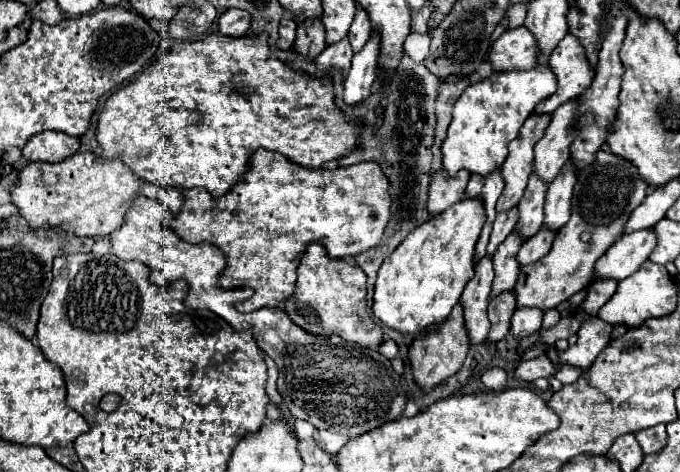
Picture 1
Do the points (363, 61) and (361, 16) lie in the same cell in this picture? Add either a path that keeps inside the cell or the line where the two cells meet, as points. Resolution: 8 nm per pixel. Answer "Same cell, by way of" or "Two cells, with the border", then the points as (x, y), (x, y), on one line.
Two cells, with the border (353, 55), (356, 55), (364, 48), (366, 42), (371, 38), (373, 31)

